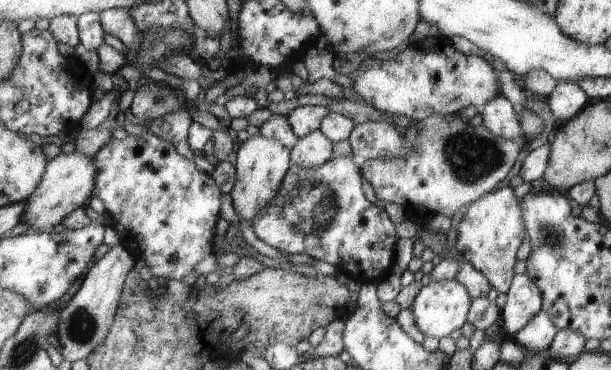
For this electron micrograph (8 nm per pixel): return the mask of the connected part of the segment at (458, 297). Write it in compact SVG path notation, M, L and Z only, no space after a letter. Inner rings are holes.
M457 279L441 282L432 281L421 289L412 306L419 330L426 336L441 340L449 337L455 330L463 328L468 322L468 314L474 298L471 298L468 288Z

